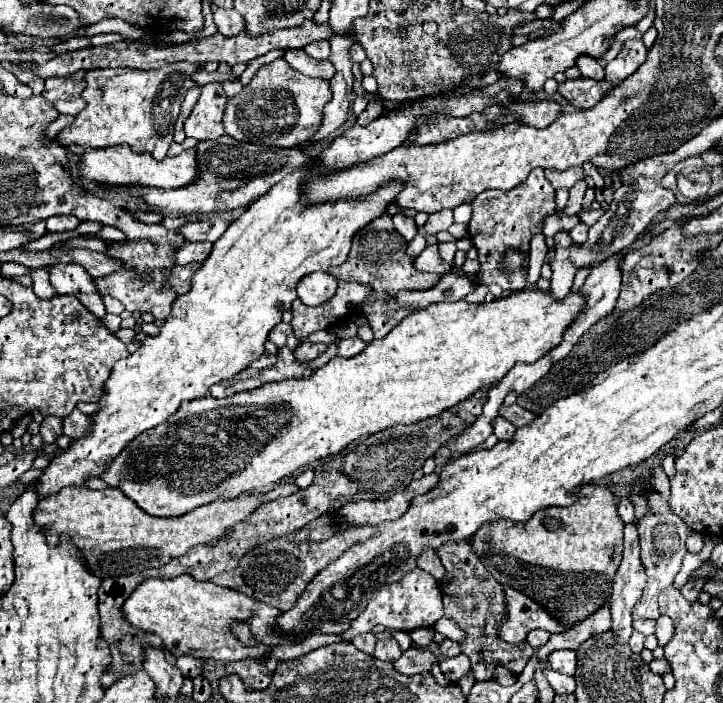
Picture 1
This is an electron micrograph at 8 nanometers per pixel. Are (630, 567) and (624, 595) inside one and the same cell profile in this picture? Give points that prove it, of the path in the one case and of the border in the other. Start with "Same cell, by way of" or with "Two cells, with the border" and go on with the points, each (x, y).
Same cell, by way of (633, 581)

